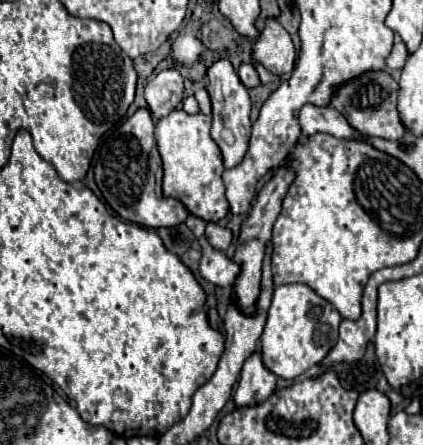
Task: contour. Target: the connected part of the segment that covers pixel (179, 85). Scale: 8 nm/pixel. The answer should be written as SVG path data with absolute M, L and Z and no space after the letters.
M161 70L145 88L145 100L155 118L167 116L183 100L183 76L175 70Z

